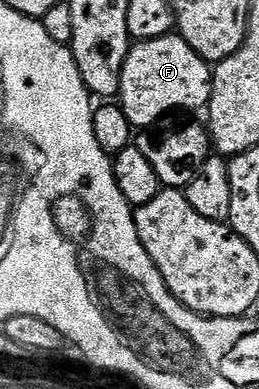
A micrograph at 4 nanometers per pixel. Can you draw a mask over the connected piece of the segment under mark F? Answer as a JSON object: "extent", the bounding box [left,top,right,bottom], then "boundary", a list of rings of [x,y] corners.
{"extent":[119,33,213,128],"boundary":[[[176,33],[163,38],[130,45],[121,69],[119,105],[135,128],[149,126],[172,110],[204,111],[211,100],[213,71],[206,62]]]}

